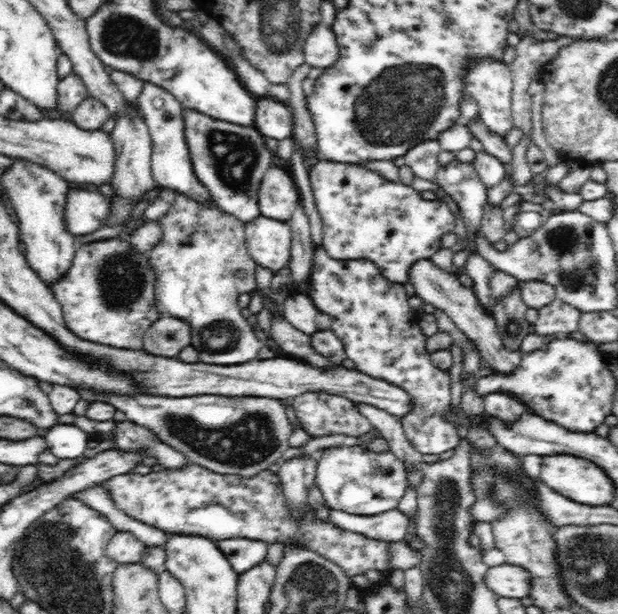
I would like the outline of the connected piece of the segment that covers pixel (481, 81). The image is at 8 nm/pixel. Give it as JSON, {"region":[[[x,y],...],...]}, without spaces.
{"region":[[[478,60],[470,64],[467,74],[463,76],[465,93],[476,100],[479,108],[478,118],[488,127],[488,130],[503,136],[513,128],[511,117],[511,94],[513,76],[508,65],[498,60]]]}

